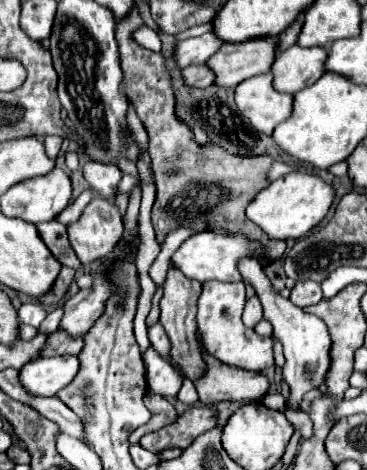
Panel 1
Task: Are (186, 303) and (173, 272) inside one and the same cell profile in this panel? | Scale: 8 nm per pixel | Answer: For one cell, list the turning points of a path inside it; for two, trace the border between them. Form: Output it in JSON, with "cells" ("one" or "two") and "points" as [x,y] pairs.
{"cells":"one","points":[[173,289]]}

